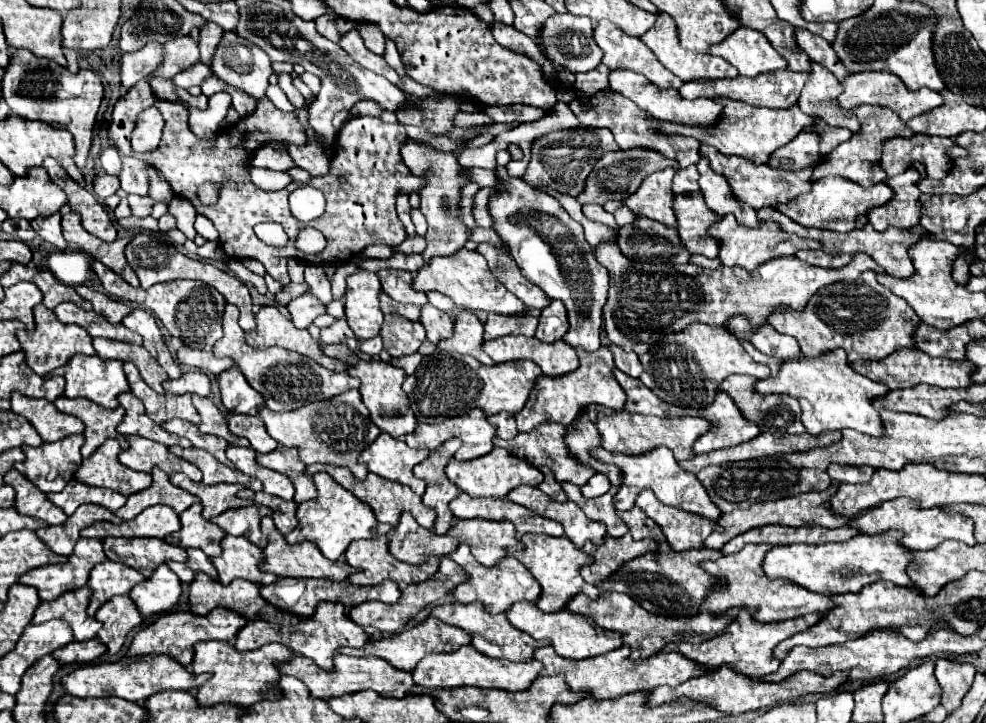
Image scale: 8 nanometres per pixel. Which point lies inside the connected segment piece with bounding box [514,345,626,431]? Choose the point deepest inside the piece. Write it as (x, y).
(560, 399)

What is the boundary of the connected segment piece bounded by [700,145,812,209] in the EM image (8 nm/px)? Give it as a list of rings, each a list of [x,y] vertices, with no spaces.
[[[700,145],[700,155],[704,155],[708,159],[708,163],[714,171],[718,171],[720,175],[726,177],[726,181],[732,187],[734,197],[738,197],[740,201],[748,203],[754,209],[762,209],[764,205],[774,207],[778,203],[788,203],[790,199],[810,191],[812,169],[792,173],[792,171],[784,171],[784,169],[774,169],[770,165],[756,165],[756,163],[750,163],[748,159],[742,159],[736,155],[722,155],[718,149],[708,147],[708,145]]]

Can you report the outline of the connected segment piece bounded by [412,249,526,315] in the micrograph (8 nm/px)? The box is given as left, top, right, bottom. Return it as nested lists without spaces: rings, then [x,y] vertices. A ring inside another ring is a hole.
[[[468,249],[458,251],[458,255],[450,255],[450,259],[442,259],[442,257],[430,259],[430,263],[422,265],[416,271],[412,279],[412,287],[424,293],[440,291],[452,297],[456,305],[470,311],[488,311],[500,315],[520,315],[526,311],[526,305],[522,305],[522,301],[516,295],[512,295],[500,281],[496,281],[496,277],[490,273],[486,265],[486,259],[476,251],[468,251]]]

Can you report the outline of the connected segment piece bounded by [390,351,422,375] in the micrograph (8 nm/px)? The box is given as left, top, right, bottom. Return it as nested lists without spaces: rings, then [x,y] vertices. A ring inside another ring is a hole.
[[[416,351],[416,353],[408,355],[408,357],[392,357],[392,359],[390,359],[390,363],[392,363],[394,367],[402,367],[402,369],[406,371],[406,375],[412,375],[412,373],[414,373],[414,369],[418,367],[420,359],[422,359],[422,355]]]

